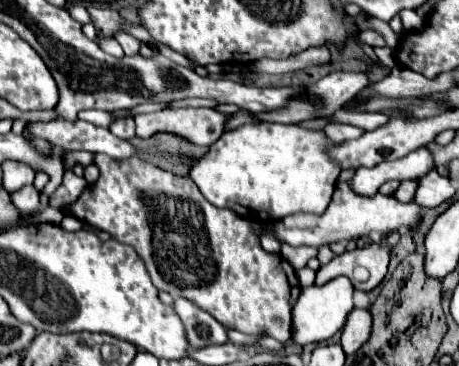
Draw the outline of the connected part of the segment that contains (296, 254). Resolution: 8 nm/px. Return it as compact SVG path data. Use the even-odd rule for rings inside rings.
M281 243L281 255L293 265L293 269L301 269L307 265L311 257L317 257L317 249L315 247L297 249L297 247L291 247L289 243Z

